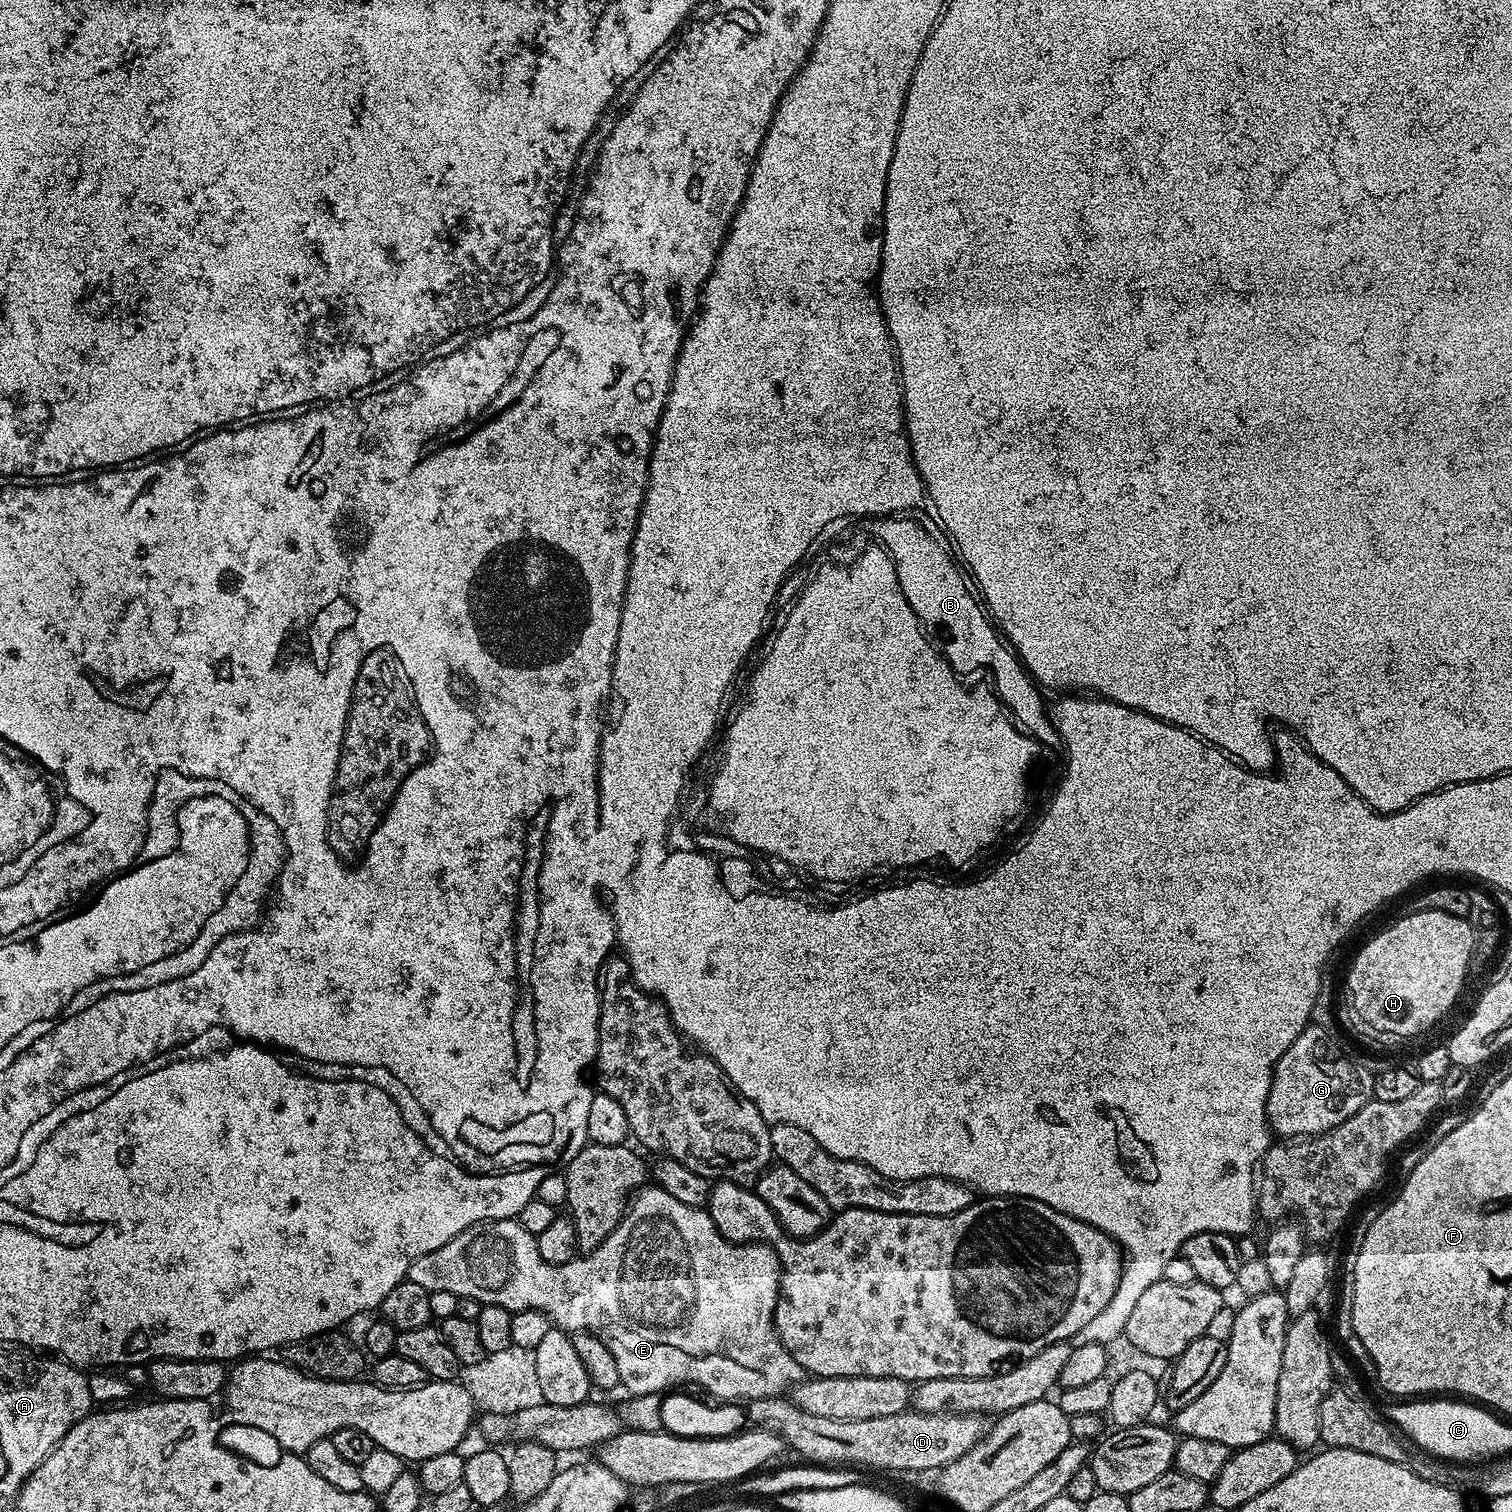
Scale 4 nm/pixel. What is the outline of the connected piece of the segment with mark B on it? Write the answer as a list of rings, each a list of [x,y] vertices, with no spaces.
[[[893,514],[888,519],[889,527],[876,528],[877,535],[880,535],[879,543],[896,562],[898,582],[902,586],[902,594],[906,594],[906,602],[910,602],[914,614],[922,618],[922,622],[926,622],[930,629],[938,630],[942,647],[948,651],[950,665],[962,670],[987,666],[988,652],[996,652],[996,648],[1005,643],[998,635],[997,625],[978,599],[977,589],[965,569],[952,561],[953,553],[948,553],[934,533],[927,532],[910,517],[908,514]]]

